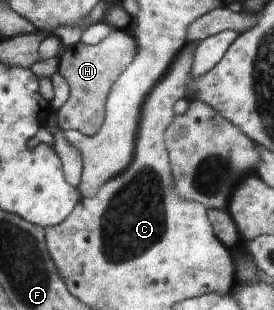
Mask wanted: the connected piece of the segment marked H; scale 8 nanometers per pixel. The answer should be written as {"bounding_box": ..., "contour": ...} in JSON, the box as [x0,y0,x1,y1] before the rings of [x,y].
{"bounding_box":[55,29,137,137],"contour":[[[114,29],[108,37],[104,37],[96,45],[84,45],[79,42],[67,46],[62,57],[59,57],[59,73],[69,84],[70,97],[56,112],[55,125],[63,131],[80,131],[88,137],[99,133],[106,116],[104,103],[108,100],[118,77],[133,64],[137,53],[136,39],[130,35],[128,29]]]}

